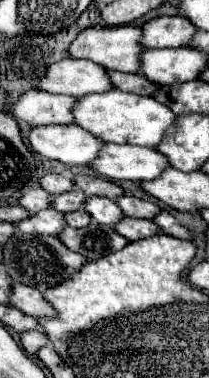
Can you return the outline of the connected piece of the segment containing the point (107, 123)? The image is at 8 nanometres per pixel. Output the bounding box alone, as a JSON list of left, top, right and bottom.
[74,89,178,147]

